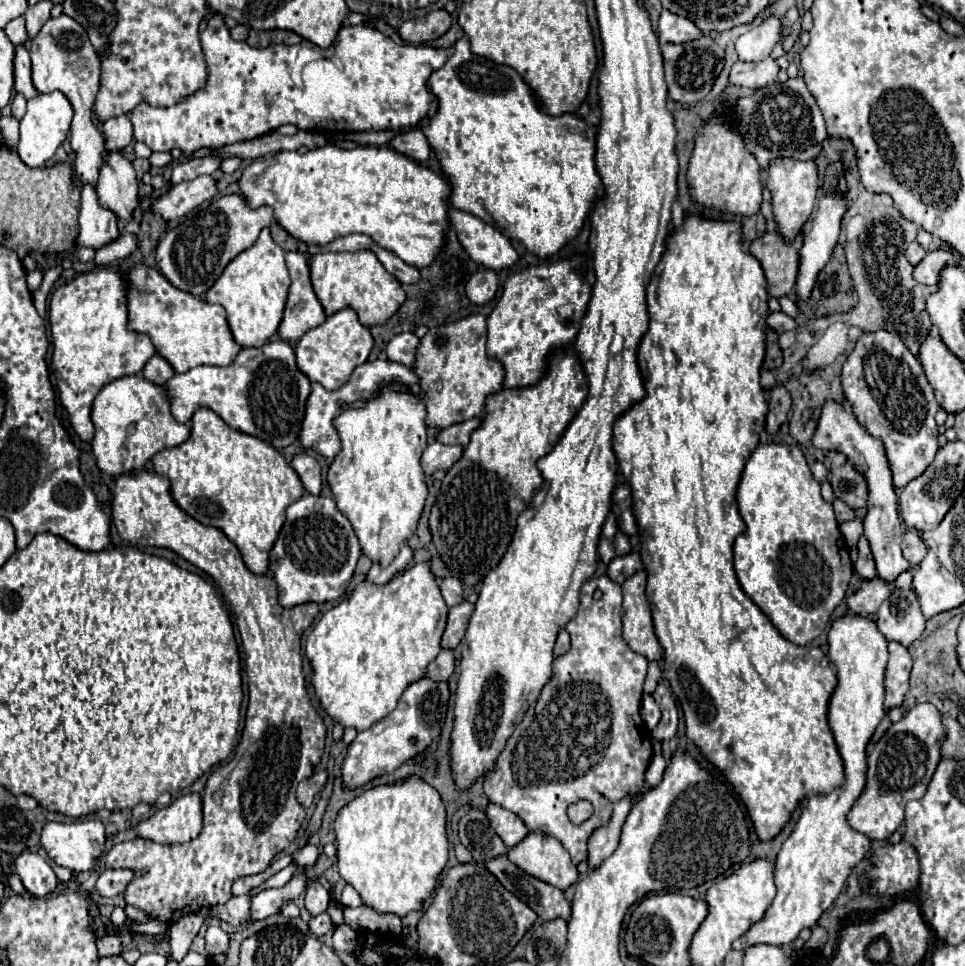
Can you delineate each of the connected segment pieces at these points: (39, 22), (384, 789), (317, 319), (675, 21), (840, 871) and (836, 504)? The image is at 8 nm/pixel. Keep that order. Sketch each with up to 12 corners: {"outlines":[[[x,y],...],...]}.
{"outlines":[[[40,1],[28,7],[24,21],[28,39],[24,47],[32,47],[32,39],[50,19],[54,3]],[[416,775],[338,811],[342,879],[422,909],[448,861],[444,803]],[[286,253],[292,277],[278,335],[296,343],[326,321],[308,253]],[[662,9],[660,43],[700,39],[702,31],[690,19]],[[832,623],[828,725],[844,783],[810,795],[776,855],[772,905],[746,945],[816,925],[872,841],[846,815],[884,709],[888,641]],[[832,501],[838,523],[854,519],[854,513],[844,501]]]}

